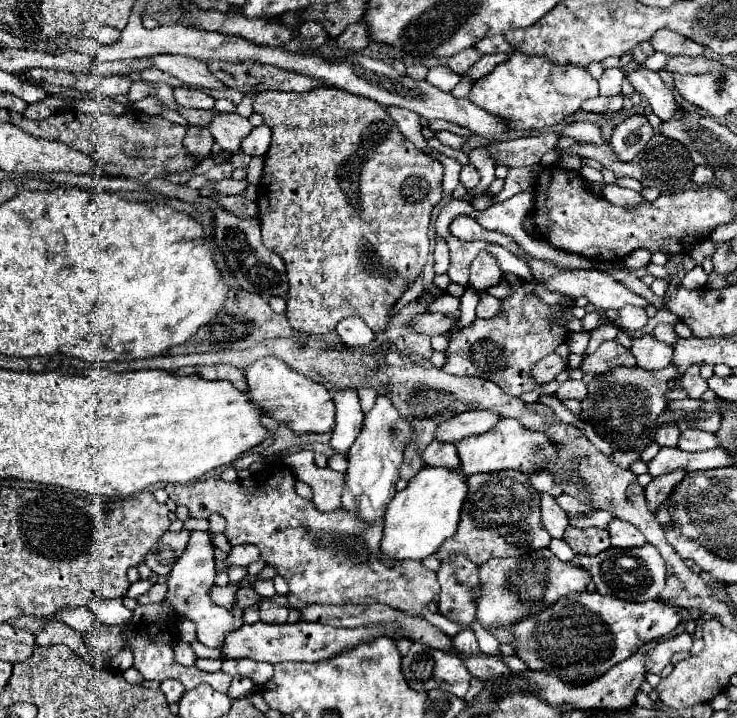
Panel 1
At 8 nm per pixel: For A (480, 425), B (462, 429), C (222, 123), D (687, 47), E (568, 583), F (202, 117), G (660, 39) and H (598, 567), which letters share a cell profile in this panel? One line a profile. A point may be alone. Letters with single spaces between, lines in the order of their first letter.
A B
C
D G
E
F
H

